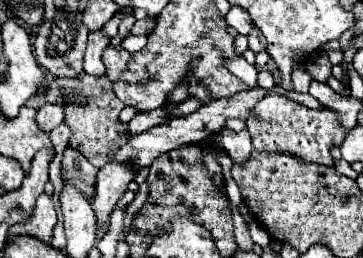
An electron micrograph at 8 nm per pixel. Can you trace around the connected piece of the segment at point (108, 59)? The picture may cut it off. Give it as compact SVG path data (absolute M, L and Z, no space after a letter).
M107 48L103 52L103 64L107 68L107 78L111 82L117 82L121 78L121 74L127 70L129 58L131 54L125 48Z

